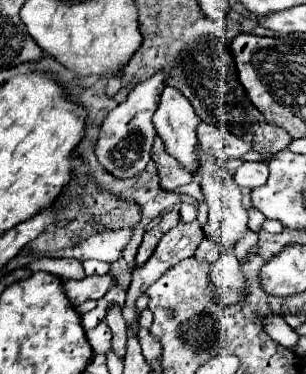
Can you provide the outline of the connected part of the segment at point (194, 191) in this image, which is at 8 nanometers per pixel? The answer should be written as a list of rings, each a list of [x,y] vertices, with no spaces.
[[[191,181],[189,185],[185,185],[185,189],[173,189],[173,193],[179,193],[179,195],[189,195],[197,201],[203,201],[203,193],[201,193],[201,187],[197,181]]]

